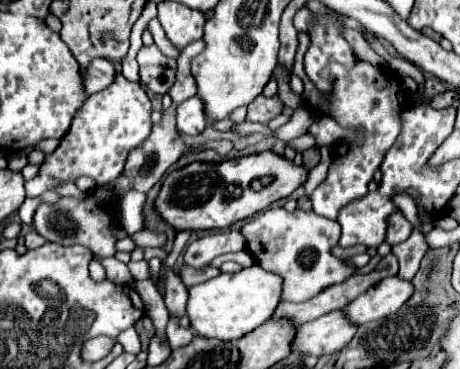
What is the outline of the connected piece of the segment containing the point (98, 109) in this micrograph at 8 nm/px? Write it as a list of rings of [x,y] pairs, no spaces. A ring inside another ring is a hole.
[[[118,73],[108,89],[90,95],[78,109],[58,149],[50,153],[42,163],[40,175],[32,181],[26,181],[26,197],[40,197],[44,191],[56,187],[58,183],[76,181],[80,175],[92,177],[98,185],[112,183],[122,173],[128,151],[150,135],[150,111],[152,103],[144,87],[140,83],[128,81],[122,73]]]

